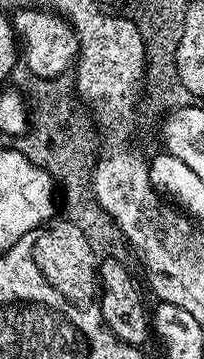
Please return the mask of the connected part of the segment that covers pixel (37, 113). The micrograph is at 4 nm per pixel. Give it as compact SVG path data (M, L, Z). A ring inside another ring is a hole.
M60 77L58 79L36 79L32 78L30 80L31 84L28 85L26 94L29 96L31 94L31 99L29 103L29 122L27 125L26 131L23 132L22 135L18 136L17 139L17 150L20 151L25 157L29 157L29 161L31 163L36 163L38 167L41 169L45 169L48 171L48 173L51 174L51 178L55 180L56 184L61 188L61 203L63 206L63 203L65 206L67 206L67 213L65 213L65 219L69 222L71 222L73 225L77 225L79 229L84 233L85 237L88 237L88 235L91 235L91 239L89 240L89 245L92 245L92 243L95 243L94 247L92 248L95 250L95 248L99 247L99 250L95 253L96 255L100 253L100 251L107 251L107 254L105 254L103 259L107 258L115 258L119 260L126 260L127 257L127 251L129 255L129 244L126 239L123 238L123 235L117 228L115 228L115 222L110 219L110 217L107 216L105 213L105 209L101 209L101 205L97 201L97 197L95 196L95 190L93 189L93 185L91 184L91 174L95 172L95 160L97 158L97 139L95 143L95 135L91 131L83 131L83 119L79 115L75 115L79 111L80 104L77 102L77 91L76 88L73 86L72 80L67 77Z

